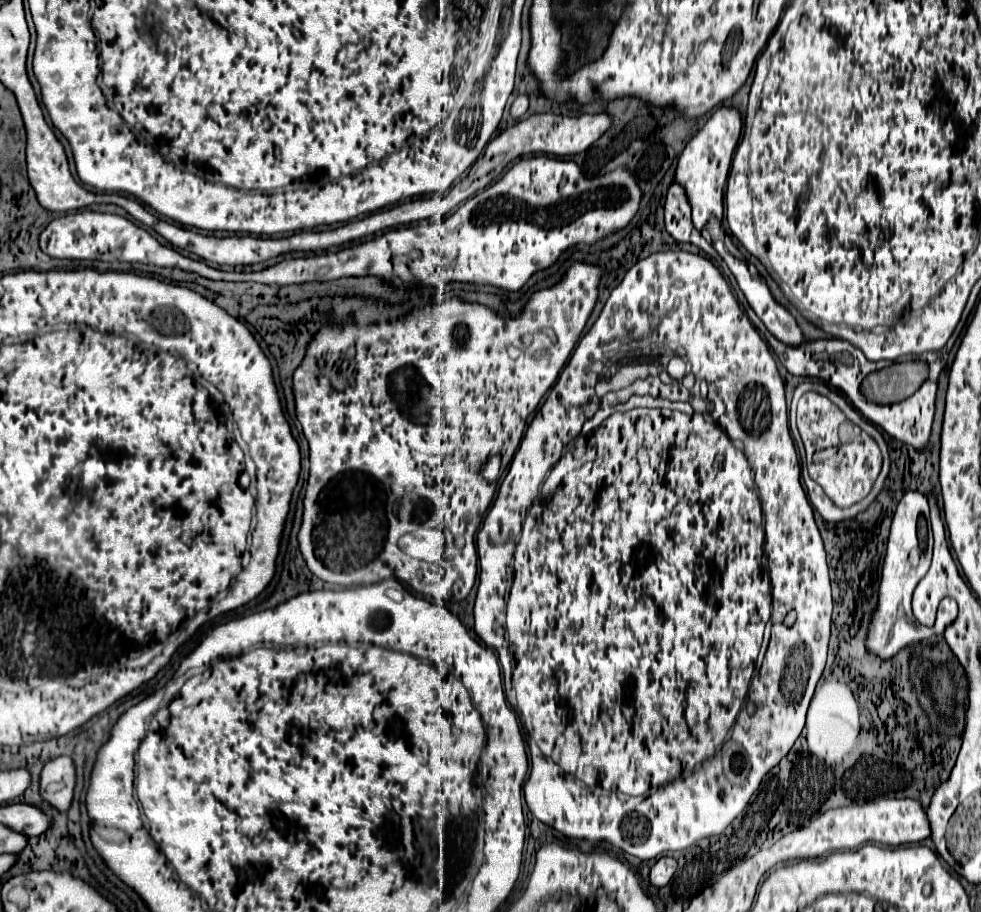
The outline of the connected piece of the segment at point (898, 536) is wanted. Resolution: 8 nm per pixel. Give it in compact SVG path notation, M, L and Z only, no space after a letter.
M910 490L898 502L896 514L892 520L892 530L890 530L890 538L888 538L888 552L886 552L882 580L880 580L880 588L878 588L878 608L872 614L870 632L868 632L868 650L878 654L880 658L892 658L904 646L928 640L928 638L932 638L932 634L942 636L946 626L950 626L958 614L958 604L952 598L944 598L940 602L938 616L936 616L936 622L932 628L922 626L912 614L912 606L910 606L912 592L914 592L916 584L920 582L922 574L928 572L930 556L932 556L930 546L926 550L922 550L920 542L918 542L918 518L928 516L928 510L930 510L928 498L918 490Z

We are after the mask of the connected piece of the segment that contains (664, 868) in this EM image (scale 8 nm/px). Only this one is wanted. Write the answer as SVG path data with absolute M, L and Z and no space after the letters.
M670 856L660 858L650 870L650 882L654 886L666 886L670 882L670 878L674 876L674 872L676 872L676 860Z

